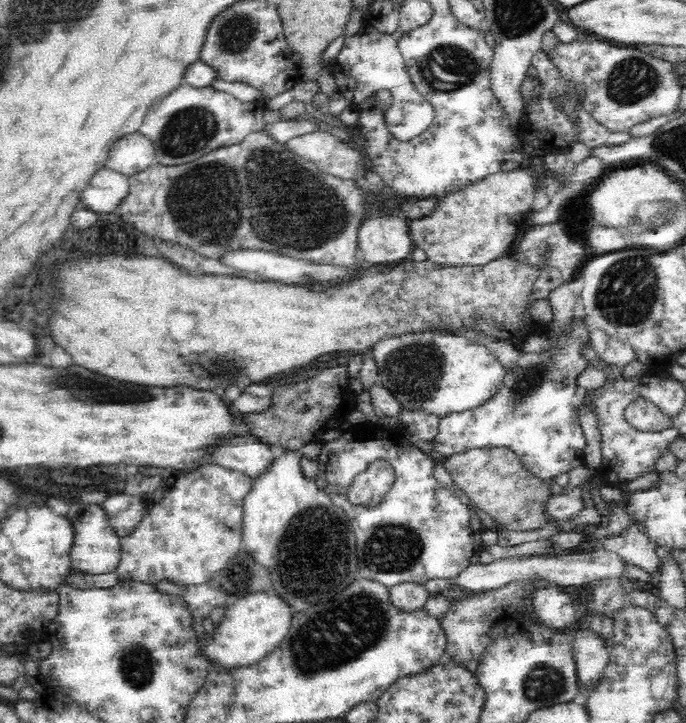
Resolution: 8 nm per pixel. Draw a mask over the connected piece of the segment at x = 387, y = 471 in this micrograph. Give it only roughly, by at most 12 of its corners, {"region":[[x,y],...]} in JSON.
{"region":[[387,460],[360,474],[348,498],[354,506],[374,507],[395,481]]}

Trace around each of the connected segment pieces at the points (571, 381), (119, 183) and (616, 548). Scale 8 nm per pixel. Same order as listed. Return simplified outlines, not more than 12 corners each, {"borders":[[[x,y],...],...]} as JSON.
{"borders":[[[574,315],[447,412],[448,456],[508,447],[551,479],[585,466],[578,378],[592,325]],[[104,166],[80,192],[80,204],[112,212],[128,175]],[[631,527],[628,535],[604,542],[584,542],[586,552],[596,543],[649,573],[662,568],[656,545]]]}

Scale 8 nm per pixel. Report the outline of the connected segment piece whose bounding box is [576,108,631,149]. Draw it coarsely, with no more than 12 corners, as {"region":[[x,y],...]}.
{"region":[[584,108],[576,112],[580,143],[590,149],[624,144],[629,132],[606,128]]}

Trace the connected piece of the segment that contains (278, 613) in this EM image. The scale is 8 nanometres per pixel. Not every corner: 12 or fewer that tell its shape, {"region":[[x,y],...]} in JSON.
{"region":[[276,592],[225,607],[208,659],[255,663],[280,646],[294,608]]}

